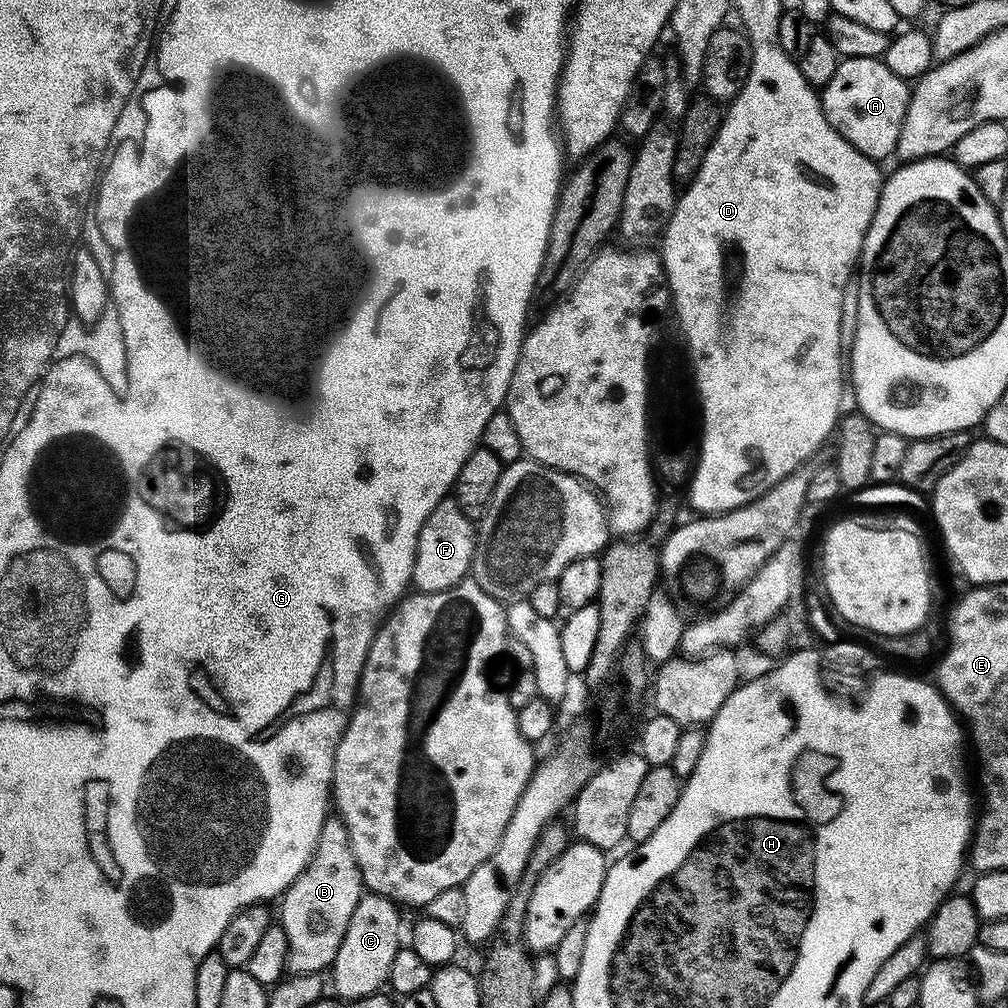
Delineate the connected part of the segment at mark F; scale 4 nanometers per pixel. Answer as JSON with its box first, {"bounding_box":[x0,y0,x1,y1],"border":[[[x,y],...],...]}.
{"bounding_box":[411,511,478,592],"border":[[[463,511],[443,512],[433,515],[424,523],[424,531],[420,533],[420,540],[416,544],[416,561],[412,567],[411,583],[416,592],[450,590],[465,579],[472,568],[473,551],[478,544],[473,522],[471,524],[463,516]]]}

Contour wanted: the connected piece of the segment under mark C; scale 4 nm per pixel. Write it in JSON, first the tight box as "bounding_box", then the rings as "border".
{"bounding_box":[330,892,402,1000],"border":[[[376,892],[361,896],[358,906],[354,906],[354,914],[350,914],[342,946],[338,946],[338,954],[330,969],[330,988],[336,991],[333,993],[339,999],[361,1000],[371,992],[381,991],[390,974],[390,965],[394,963],[394,954],[398,954],[402,946],[399,911],[401,909],[395,900],[379,896]]]}

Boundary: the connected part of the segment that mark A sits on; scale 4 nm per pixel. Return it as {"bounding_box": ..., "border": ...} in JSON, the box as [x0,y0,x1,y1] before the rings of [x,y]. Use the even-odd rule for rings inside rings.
{"bounding_box":[822,58,909,162],"border":[[[880,58],[841,59],[834,78],[822,90],[824,113],[830,126],[865,158],[877,162],[884,162],[895,153],[909,99],[909,81],[898,78]]]}

